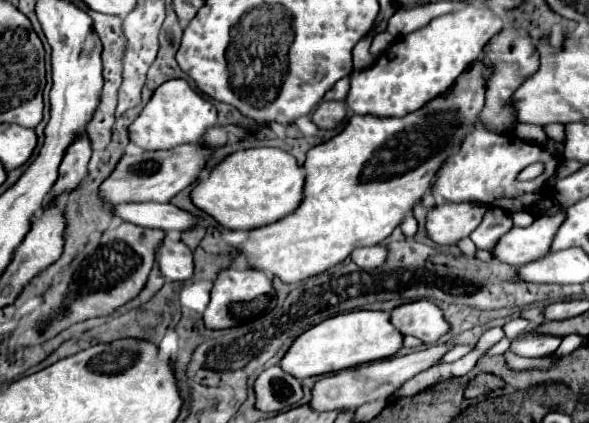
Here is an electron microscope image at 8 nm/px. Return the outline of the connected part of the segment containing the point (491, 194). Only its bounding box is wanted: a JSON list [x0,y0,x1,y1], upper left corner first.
[431,126,559,212]

